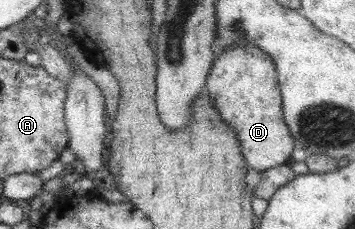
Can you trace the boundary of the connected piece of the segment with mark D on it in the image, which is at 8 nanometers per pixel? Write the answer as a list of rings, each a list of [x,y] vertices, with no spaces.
[[[240,42],[216,52],[205,86],[208,89],[207,98],[218,116],[235,129],[239,151],[248,169],[260,173],[290,162],[290,152],[296,142],[286,130],[276,69],[267,54],[249,42]]]

